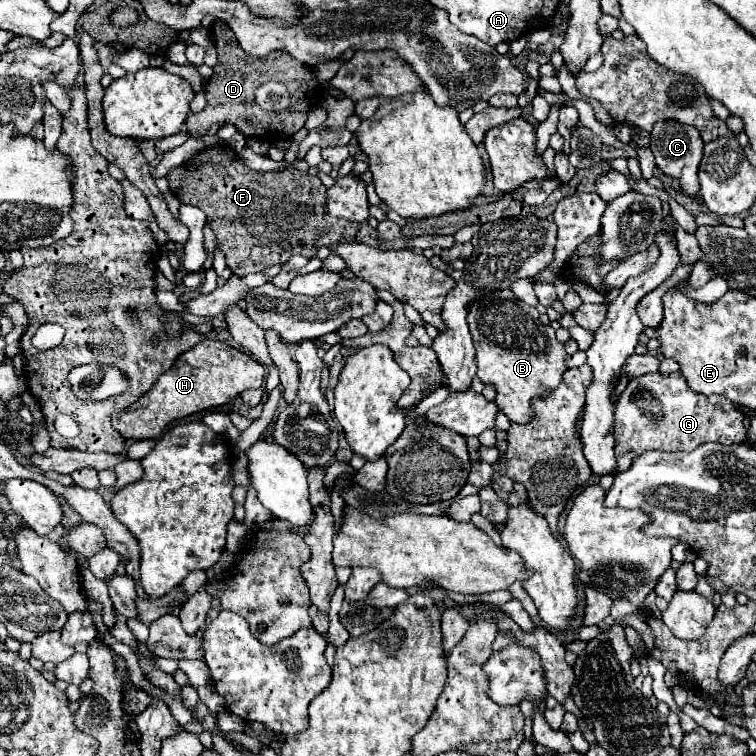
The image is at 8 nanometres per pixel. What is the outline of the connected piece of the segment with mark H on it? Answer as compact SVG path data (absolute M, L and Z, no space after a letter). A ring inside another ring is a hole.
M206 338L192 350L184 352L174 362L174 366L166 374L162 374L158 382L136 402L134 408L112 414L112 426L122 434L122 438L158 438L164 428L178 418L224 406L244 390L260 388L264 384L264 376L264 366L252 360L246 352L232 348L220 340Z

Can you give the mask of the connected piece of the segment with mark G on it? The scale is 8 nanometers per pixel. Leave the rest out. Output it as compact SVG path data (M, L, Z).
M674 372L670 376L664 374L646 374L632 378L614 404L614 438L616 438L616 462L618 470L626 470L634 458L638 458L646 450L662 450L662 452L678 452L678 450L694 450L704 442L722 442L722 444L736 444L746 440L746 428L742 424L744 412L734 402L724 396L710 394L702 396L692 392L686 386L686 380Z

